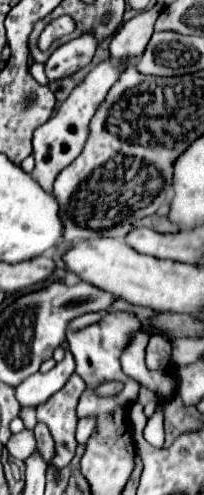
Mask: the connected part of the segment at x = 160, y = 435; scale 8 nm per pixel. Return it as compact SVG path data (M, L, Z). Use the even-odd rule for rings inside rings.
M156 408L154 416L148 420L148 424L144 428L144 438L154 448L162 448L162 444L164 444L164 428L162 428L162 412L160 412L160 408Z

